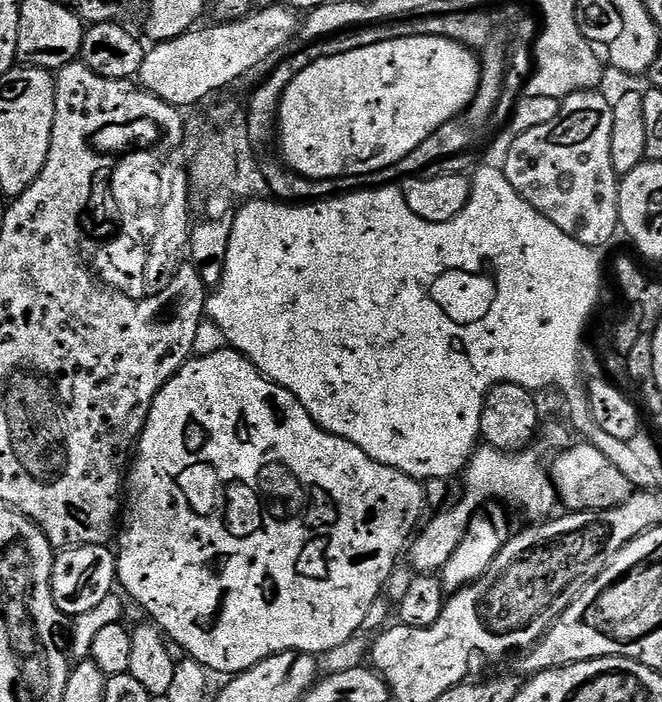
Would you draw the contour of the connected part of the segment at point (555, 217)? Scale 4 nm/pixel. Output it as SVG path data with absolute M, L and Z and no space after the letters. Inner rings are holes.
M575 92L564 99L558 118L546 122L546 126L534 126L534 130L522 134L522 138L518 138L514 146L510 146L510 154L502 161L504 176L536 210L550 218L567 236L597 250L604 250L615 238L616 232L618 236L621 231L620 180L610 150L613 134L612 105L602 92Z

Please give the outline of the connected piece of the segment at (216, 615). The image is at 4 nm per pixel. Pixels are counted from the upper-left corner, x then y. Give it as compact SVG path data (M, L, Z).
M229 346L218 350L214 354L206 354L205 356L193 355L166 382L166 386L162 386L162 390L157 394L152 403L152 410L148 415L144 433L141 434L139 445L134 452L134 463L130 468L130 479L126 484L126 520L128 516L128 525L126 525L125 528L123 525L122 531L118 536L120 548L118 547L118 555L116 558L116 579L119 587L121 589L124 587L125 590L128 591L129 598L137 600L137 602L153 616L149 617L151 617L158 628L163 630L167 639L171 641L173 645L181 644L181 646L188 651L185 653L187 653L191 659L203 664L209 673L228 672L227 674L239 674L250 670L258 662L262 662L266 658L270 658L279 652L319 654L326 650L334 650L334 646L342 646L342 642L346 642L351 636L361 631L367 616L377 607L376 599L382 596L382 593L385 591L388 579L392 571L396 568L397 561L401 559L402 554L400 554L400 551L402 551L403 548L405 551L405 549L409 547L410 541L417 531L416 523L425 510L425 485L421 483L421 481L416 480L413 476L408 476L405 472L398 471L397 468L391 468L382 462L374 462L374 458L370 458L370 454L366 454L366 450L354 446L354 442L350 442L341 436L335 436L333 432L327 432L327 430L321 428L319 424L314 422L314 418L306 410L306 406L302 406L302 402L298 402L298 398L293 392L286 390L282 386L278 386L273 380L262 375L262 373L248 361L247 356L242 355L241 352Z

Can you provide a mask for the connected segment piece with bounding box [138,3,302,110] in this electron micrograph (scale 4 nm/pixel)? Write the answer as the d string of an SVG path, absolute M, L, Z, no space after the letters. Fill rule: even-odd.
M280 4L257 7L238 20L216 22L220 24L212 24L209 28L197 26L173 40L153 43L142 62L139 81L148 91L175 108L187 110L191 104L202 103L207 96L242 79L247 72L266 63L279 48L297 39L301 17L297 9Z

